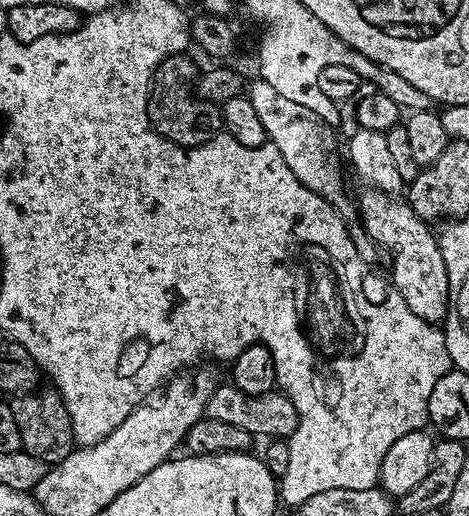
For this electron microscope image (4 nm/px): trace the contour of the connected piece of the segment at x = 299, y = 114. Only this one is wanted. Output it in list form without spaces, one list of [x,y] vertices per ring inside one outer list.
[[[259,79],[253,80],[252,86],[247,86],[246,96],[249,103],[254,107],[254,112],[258,114],[258,119],[262,122],[262,127],[266,127],[268,141],[286,159],[286,167],[294,171],[294,175],[310,191],[329,201],[332,208],[341,215],[348,215],[353,212],[354,205],[348,202],[348,197],[344,194],[344,173],[340,170],[342,157],[336,154],[336,132],[331,125],[327,125],[314,111],[309,111],[307,107],[301,107],[299,103],[293,103],[290,99],[285,99],[270,87],[270,83]]]

